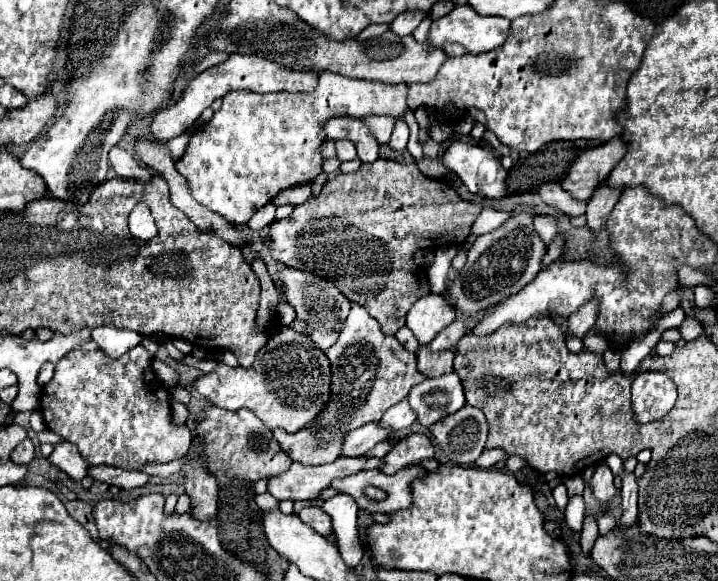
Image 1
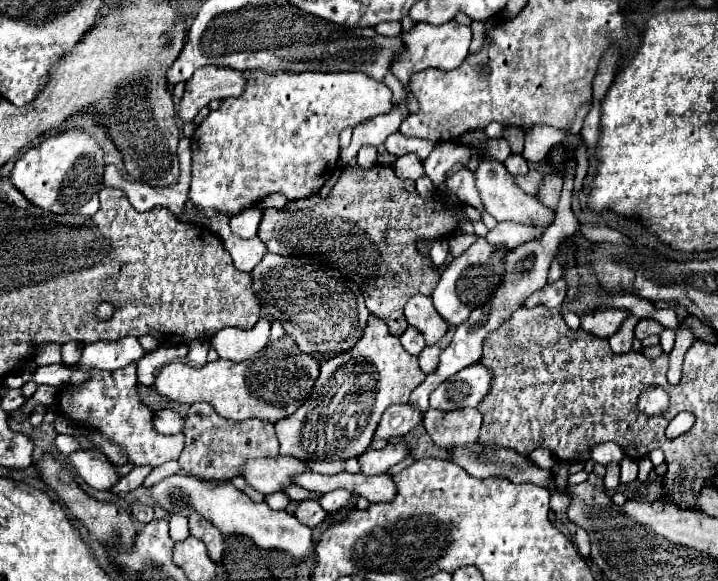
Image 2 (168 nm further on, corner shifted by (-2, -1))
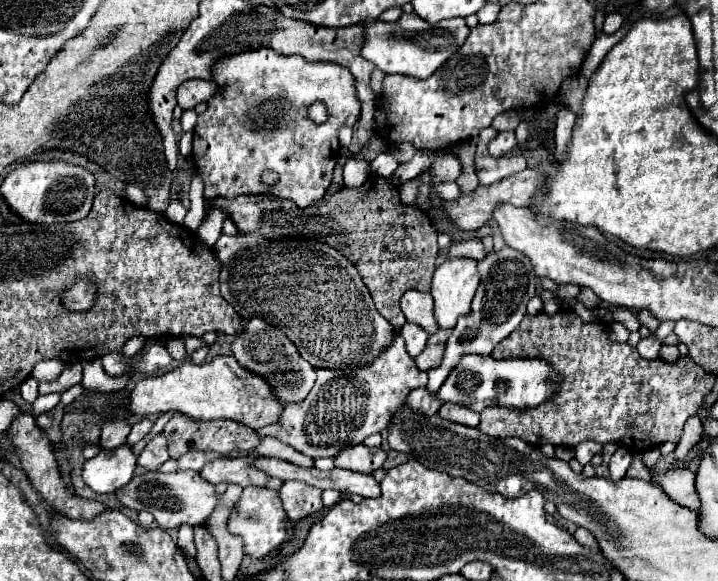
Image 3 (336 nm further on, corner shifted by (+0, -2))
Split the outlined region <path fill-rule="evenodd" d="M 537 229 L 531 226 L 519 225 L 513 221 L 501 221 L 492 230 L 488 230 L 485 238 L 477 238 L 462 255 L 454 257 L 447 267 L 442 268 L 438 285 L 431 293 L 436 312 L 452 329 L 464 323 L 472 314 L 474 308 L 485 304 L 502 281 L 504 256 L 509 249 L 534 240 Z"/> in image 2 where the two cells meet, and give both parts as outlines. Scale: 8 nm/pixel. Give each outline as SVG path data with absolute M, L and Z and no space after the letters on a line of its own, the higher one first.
M501 221L492 230L488 230L485 241L498 248L513 249L534 240L537 229L531 226L519 225L513 221Z
M477 238L462 255L454 257L447 267L442 268L438 285L431 293L436 312L448 323L452 329L464 323L472 314L474 308L485 304L502 281L504 256L509 248L498 248L489 245L485 238Z

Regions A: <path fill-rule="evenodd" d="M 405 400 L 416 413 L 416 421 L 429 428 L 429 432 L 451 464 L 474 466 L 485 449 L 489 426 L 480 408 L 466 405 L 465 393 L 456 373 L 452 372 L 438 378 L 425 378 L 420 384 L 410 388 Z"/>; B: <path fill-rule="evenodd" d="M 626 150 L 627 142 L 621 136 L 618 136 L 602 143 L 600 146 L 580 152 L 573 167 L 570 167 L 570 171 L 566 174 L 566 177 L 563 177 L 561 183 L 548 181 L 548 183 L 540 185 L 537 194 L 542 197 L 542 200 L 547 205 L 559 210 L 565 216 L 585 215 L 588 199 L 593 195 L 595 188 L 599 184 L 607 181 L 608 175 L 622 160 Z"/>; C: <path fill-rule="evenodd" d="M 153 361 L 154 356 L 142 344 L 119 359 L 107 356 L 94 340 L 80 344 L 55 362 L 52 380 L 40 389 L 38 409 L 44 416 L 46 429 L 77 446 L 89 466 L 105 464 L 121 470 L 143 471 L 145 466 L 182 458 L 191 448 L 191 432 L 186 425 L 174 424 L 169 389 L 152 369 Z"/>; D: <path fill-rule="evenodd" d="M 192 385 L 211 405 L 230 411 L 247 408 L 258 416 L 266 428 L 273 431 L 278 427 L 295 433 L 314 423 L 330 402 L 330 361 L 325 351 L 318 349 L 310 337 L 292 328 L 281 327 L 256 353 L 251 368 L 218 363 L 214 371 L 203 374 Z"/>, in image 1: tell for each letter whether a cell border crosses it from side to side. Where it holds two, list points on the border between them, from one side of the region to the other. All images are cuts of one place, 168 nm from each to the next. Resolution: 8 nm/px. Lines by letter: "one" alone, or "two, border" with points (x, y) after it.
A: two, border (465, 405), (454, 413), (450, 413), (435, 421), (428, 427)
B: two, border (561, 183), (560, 185), (576, 198), (586, 201)
C: one
D: one

